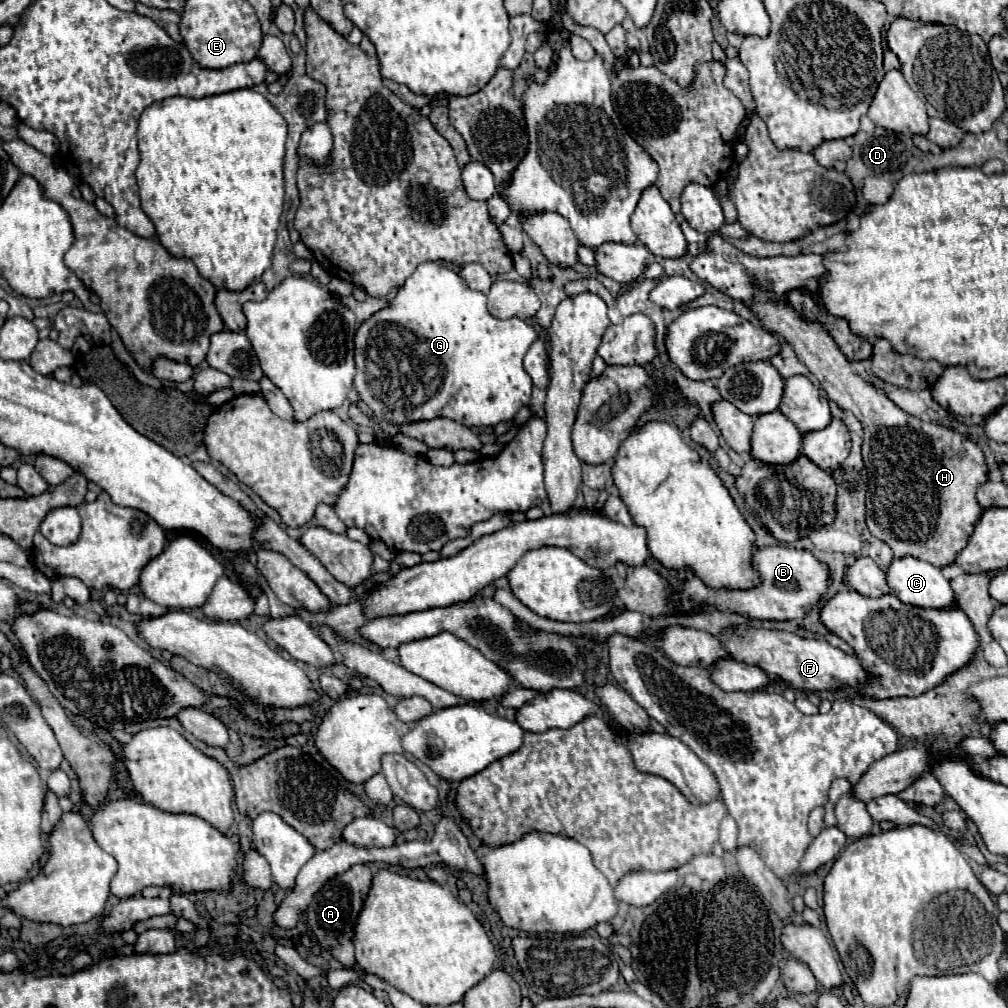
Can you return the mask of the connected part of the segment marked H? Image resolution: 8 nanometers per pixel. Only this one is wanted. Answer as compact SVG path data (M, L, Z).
M757 292L751 302L751 312L765 324L767 330L781 336L789 346L793 346L797 358L809 368L809 372L819 380L821 388L827 392L829 400L833 400L839 408L847 408L855 414L855 418L863 426L863 462L867 468L867 528L869 532L891 546L895 558L913 556L917 560L929 562L933 566L947 566L955 560L957 552L961 552L983 514L983 508L975 502L975 490L987 482L987 462L985 454L967 436L959 432L939 426L935 422L919 420L911 414L905 414L893 400L879 394L875 386L865 382L861 376L853 374L847 358L839 352L837 344L831 336L819 326L799 318L799 314L787 302L771 302L771 294Z

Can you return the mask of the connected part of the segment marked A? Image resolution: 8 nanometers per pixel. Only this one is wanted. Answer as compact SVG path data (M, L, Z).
M357 864L351 866L345 874L335 876L333 880L329 880L311 900L309 908L307 908L307 924L311 928L311 932L315 934L317 942L331 952L331 956L335 960L339 960L343 966L353 966L355 964L355 942L353 942L353 934L355 934L355 924L357 918L363 910L365 898L371 890L371 880L373 874L367 866Z

